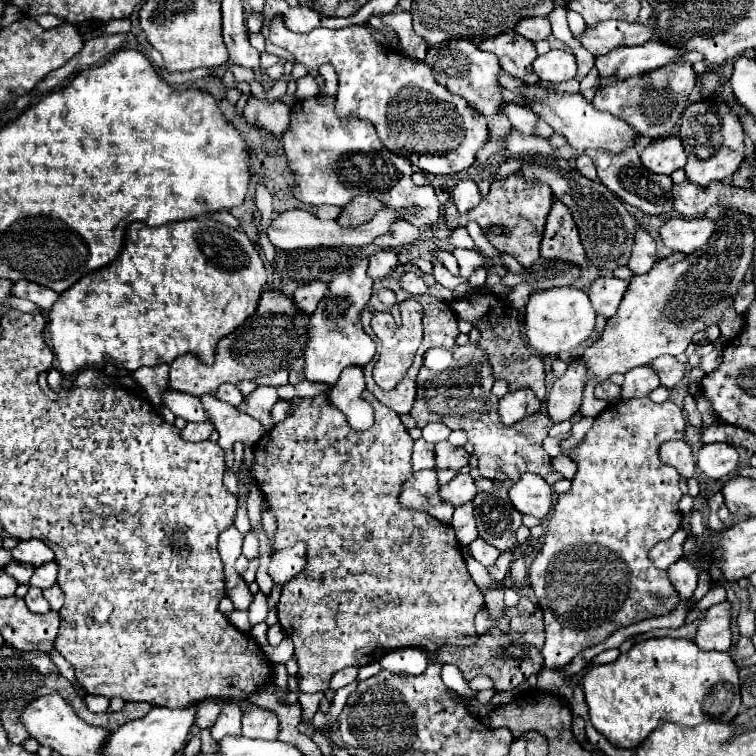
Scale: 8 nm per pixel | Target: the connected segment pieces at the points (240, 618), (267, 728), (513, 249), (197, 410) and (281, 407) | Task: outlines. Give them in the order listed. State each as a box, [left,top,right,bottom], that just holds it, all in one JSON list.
[[228,610,252,632],[243,704,279,740],[445,174,553,268],[161,392,209,422],[271,400,291,424]]

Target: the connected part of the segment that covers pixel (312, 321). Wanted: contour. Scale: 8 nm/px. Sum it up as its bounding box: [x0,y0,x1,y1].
[305,258,375,384]

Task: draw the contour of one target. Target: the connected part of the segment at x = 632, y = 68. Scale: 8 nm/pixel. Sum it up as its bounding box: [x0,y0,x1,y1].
[595,40,685,80]

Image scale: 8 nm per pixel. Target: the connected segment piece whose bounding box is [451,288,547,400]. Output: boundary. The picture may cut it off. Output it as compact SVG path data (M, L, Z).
M481 288L473 290L467 298L459 298L451 304L451 310L459 320L467 320L481 332L479 338L479 348L487 354L491 360L493 376L495 380L505 380L509 390L519 390L519 388L531 388L539 400L545 400L545 366L543 358L537 352L531 352L527 348L527 342L523 340L521 334L521 324L519 324L519 312L505 300L499 298L495 292Z

